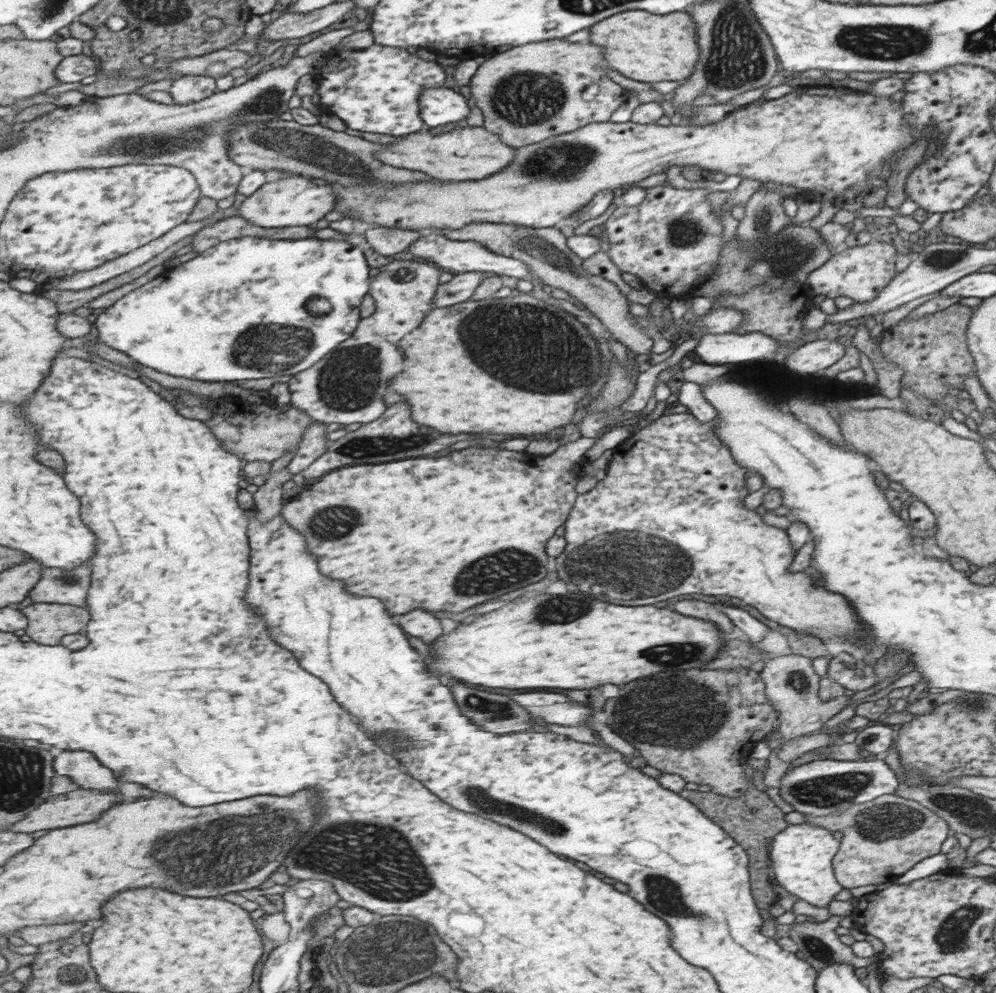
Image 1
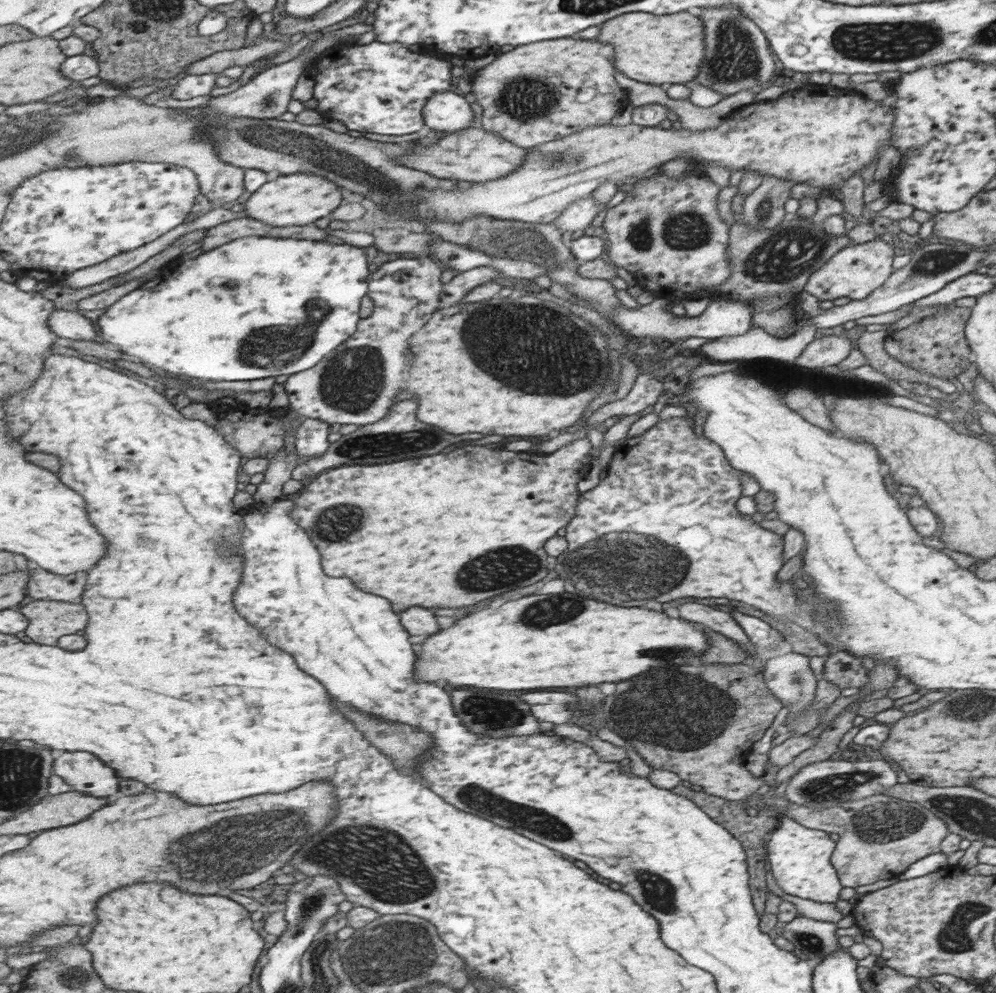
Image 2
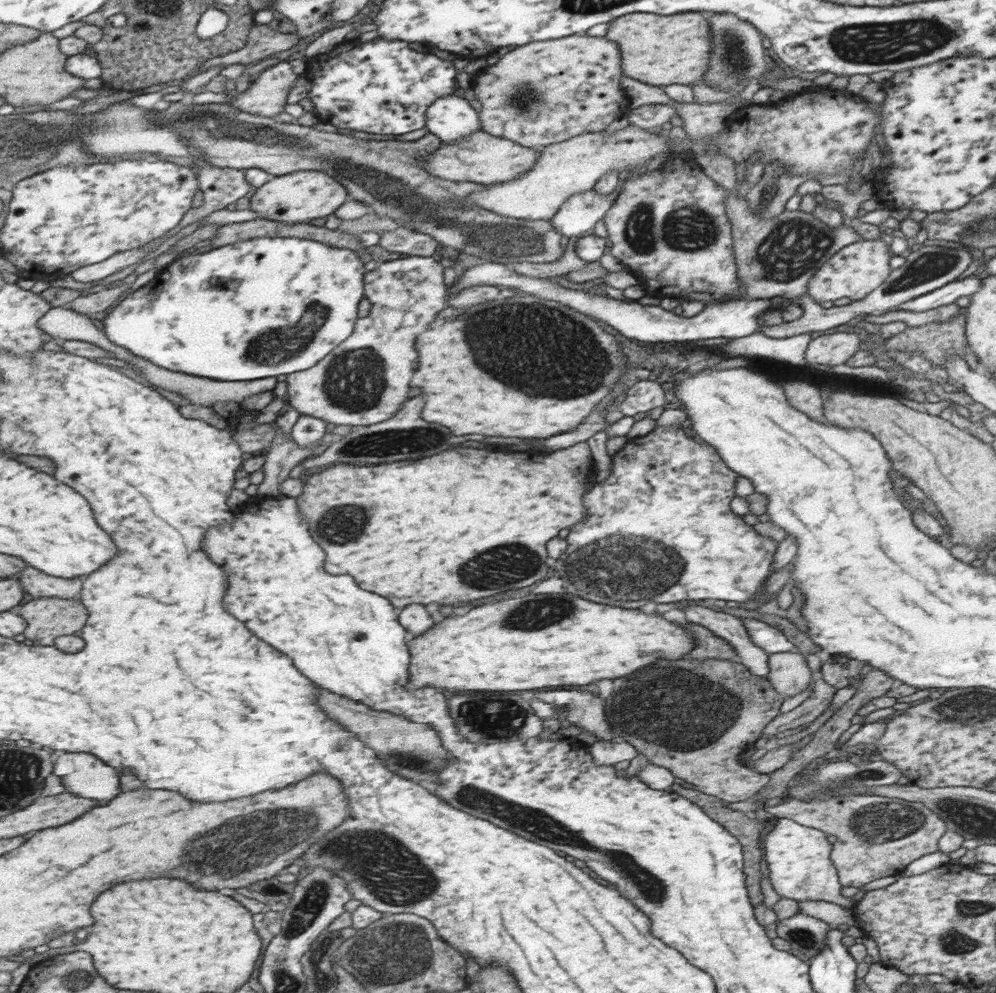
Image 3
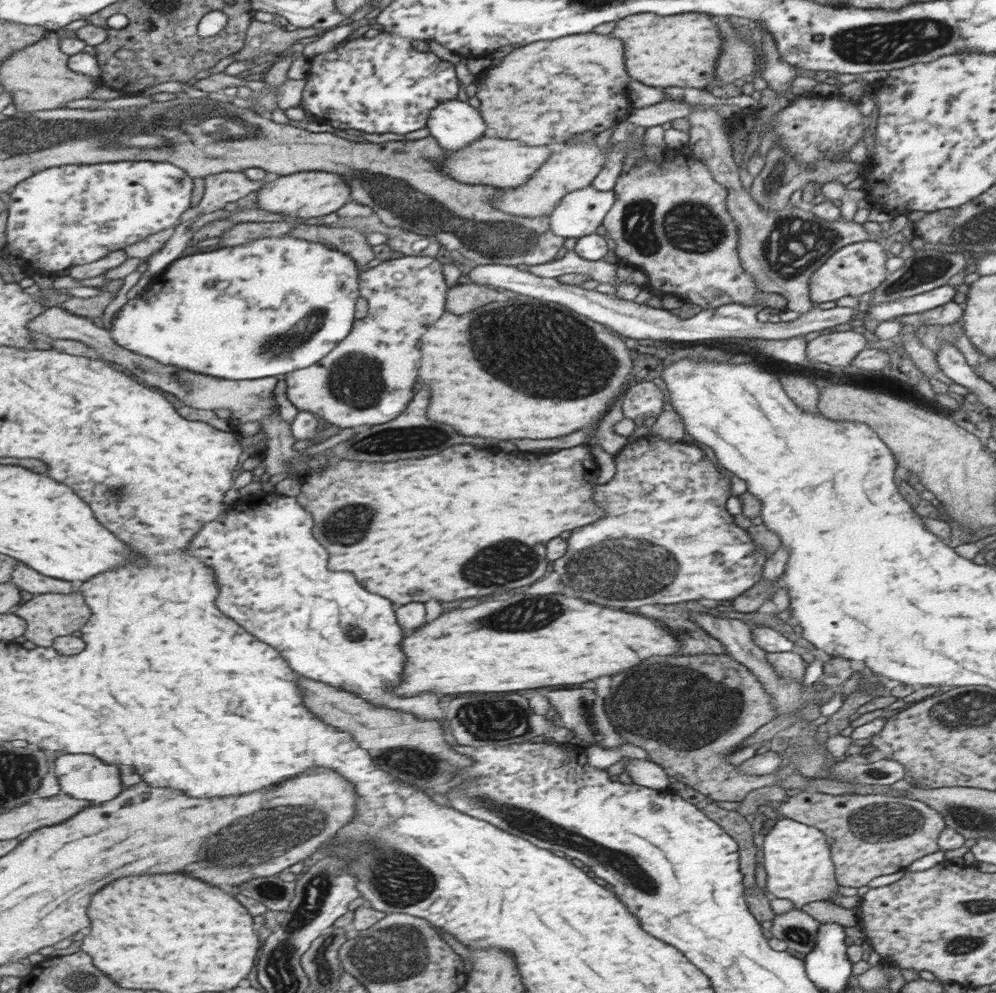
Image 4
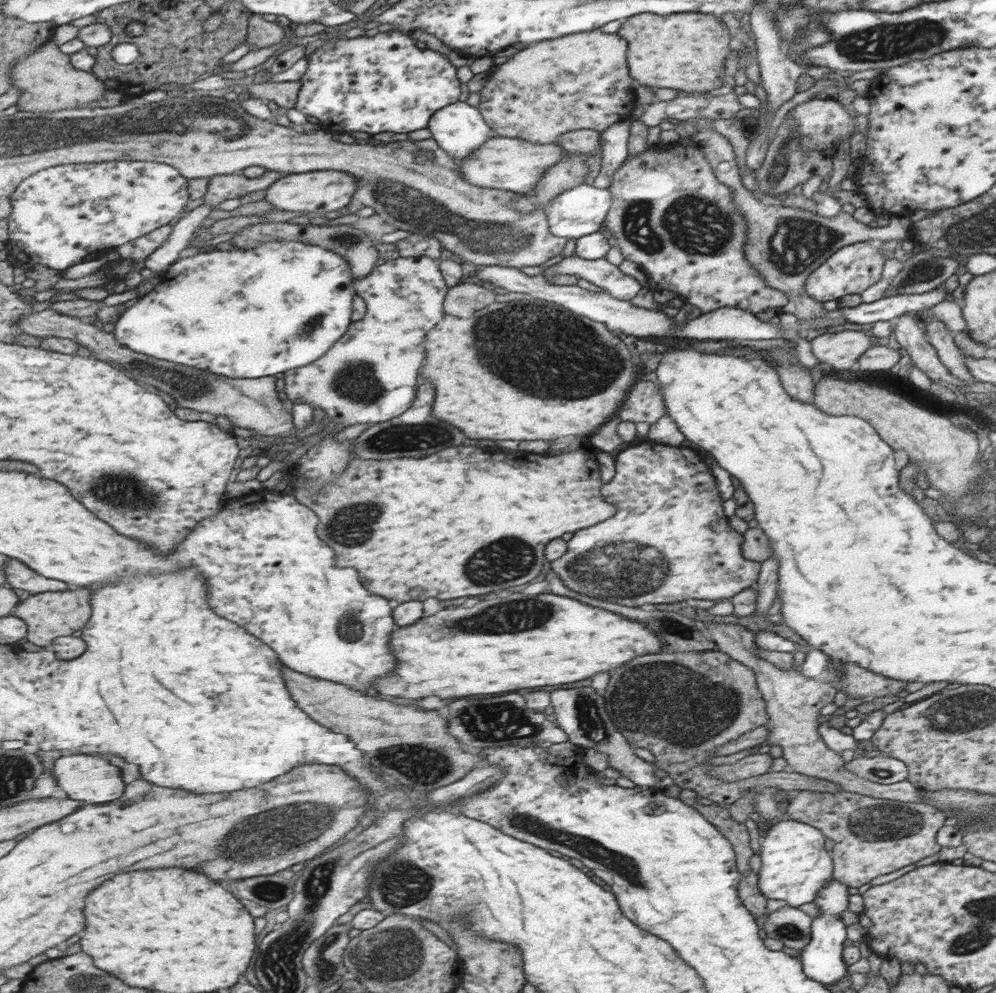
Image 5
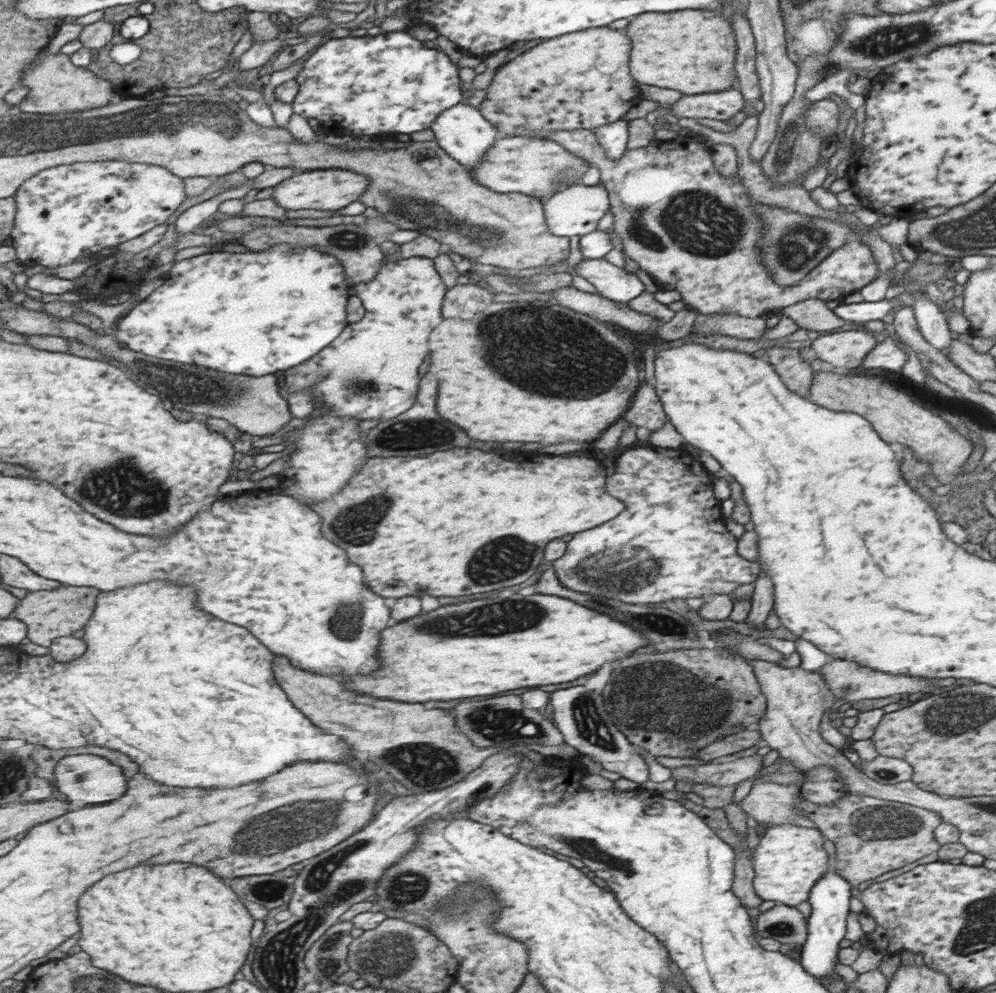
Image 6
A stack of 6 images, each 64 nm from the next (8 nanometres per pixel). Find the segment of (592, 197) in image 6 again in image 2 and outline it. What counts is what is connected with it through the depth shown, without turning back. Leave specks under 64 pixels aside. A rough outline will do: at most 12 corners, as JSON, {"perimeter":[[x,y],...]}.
{"perimeter":[[592,197],[574,200],[557,219],[565,232],[577,232],[608,208]]}

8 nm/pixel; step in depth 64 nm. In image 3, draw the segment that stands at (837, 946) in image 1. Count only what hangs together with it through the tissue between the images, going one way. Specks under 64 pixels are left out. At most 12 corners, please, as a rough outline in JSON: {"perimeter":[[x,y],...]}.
{"perimeter":[[797,912],[775,933],[809,961],[833,927]]}

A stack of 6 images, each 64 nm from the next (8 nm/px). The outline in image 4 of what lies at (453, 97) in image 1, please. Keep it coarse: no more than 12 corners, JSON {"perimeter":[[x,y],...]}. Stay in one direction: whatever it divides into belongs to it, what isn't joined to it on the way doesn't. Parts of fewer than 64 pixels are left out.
{"perimeter":[[459,98],[429,112],[429,134],[444,151],[487,135],[479,112]]}

